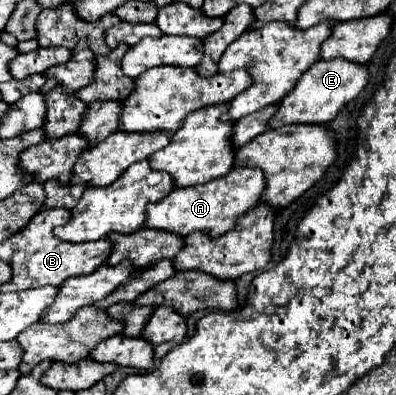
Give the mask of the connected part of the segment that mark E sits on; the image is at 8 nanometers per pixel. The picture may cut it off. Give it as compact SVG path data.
M317 60L295 84L291 92L279 102L275 116L269 120L269 128L287 126L287 124L327 124L331 122L339 110L351 102L367 84L369 70L367 66L353 64L349 60Z

